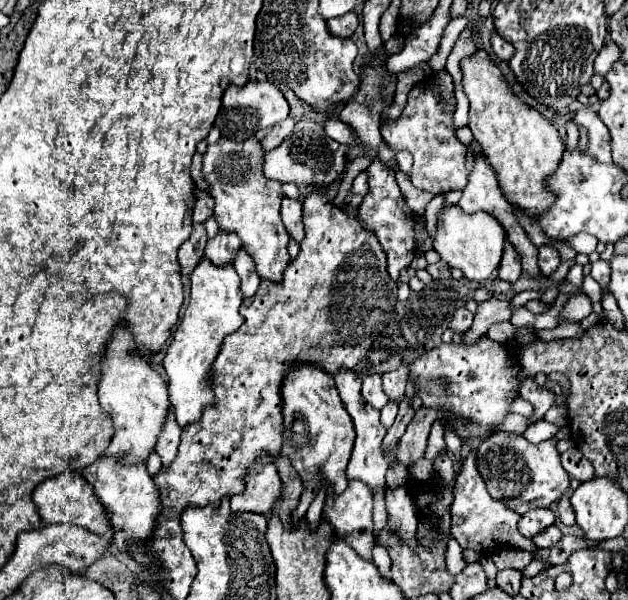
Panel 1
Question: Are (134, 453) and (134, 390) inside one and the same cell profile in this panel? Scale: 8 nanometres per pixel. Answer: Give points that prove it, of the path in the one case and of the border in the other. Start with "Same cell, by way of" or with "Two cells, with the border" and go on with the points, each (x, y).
Same cell, by way of (133, 422)

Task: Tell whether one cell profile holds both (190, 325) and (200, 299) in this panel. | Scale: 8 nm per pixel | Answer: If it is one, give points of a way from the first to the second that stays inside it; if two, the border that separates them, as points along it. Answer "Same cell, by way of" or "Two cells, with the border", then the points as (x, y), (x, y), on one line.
Same cell, by way of (197, 312)

